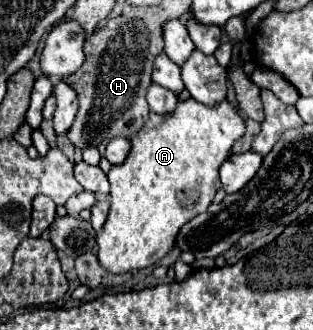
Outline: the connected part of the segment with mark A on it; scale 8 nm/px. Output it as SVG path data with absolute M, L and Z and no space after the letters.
M194 98L178 102L176 110L168 116L150 114L140 134L134 134L132 150L122 164L112 165L108 172L110 183L110 214L98 234L98 262L112 274L124 274L136 268L158 264L174 246L180 228L194 216L208 210L216 190L222 186L218 168L228 158L232 144L242 138L244 120L234 106L224 100L220 106L200 106Z

